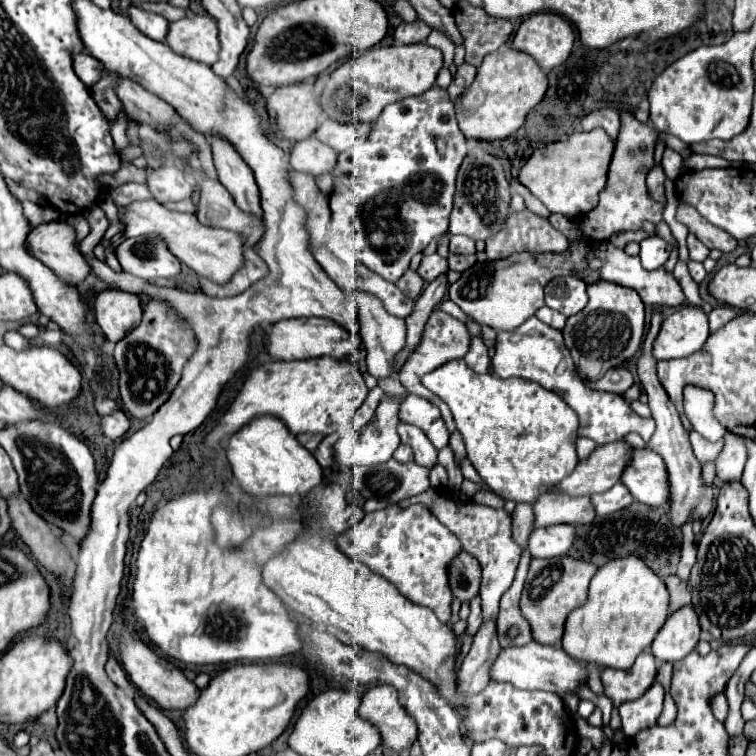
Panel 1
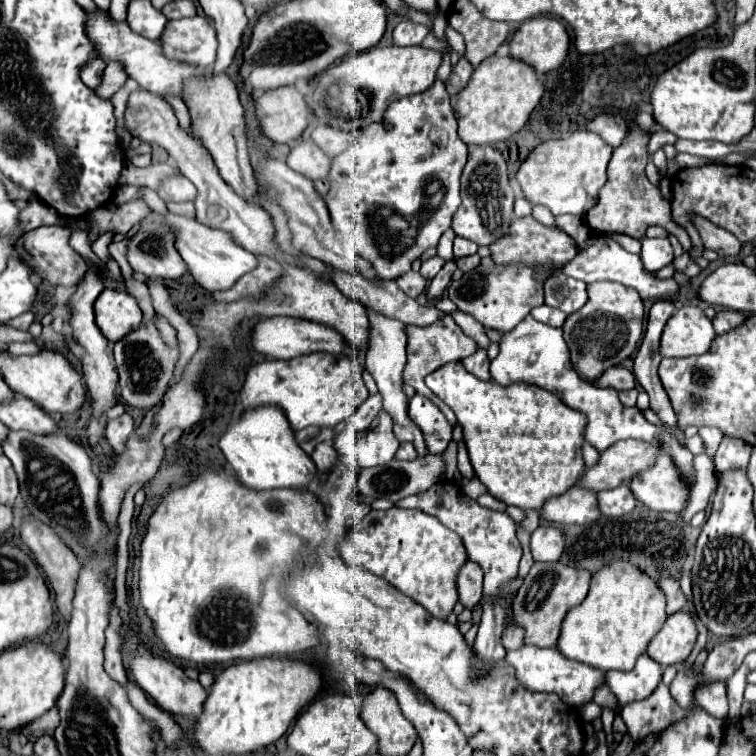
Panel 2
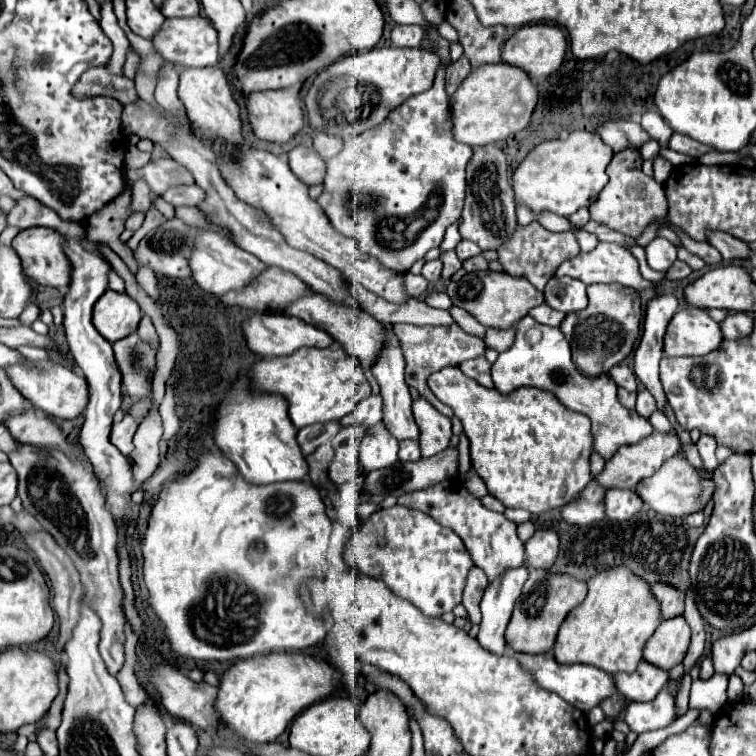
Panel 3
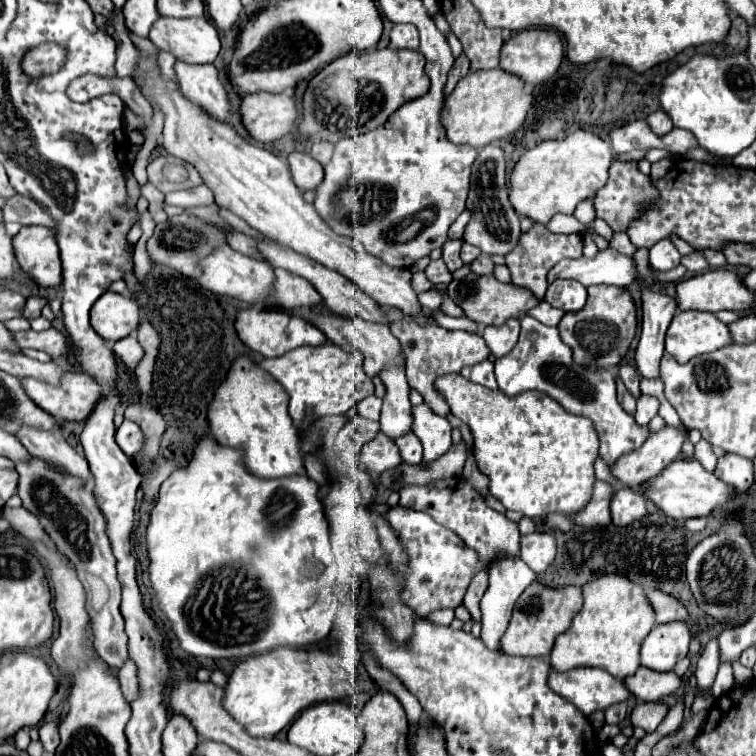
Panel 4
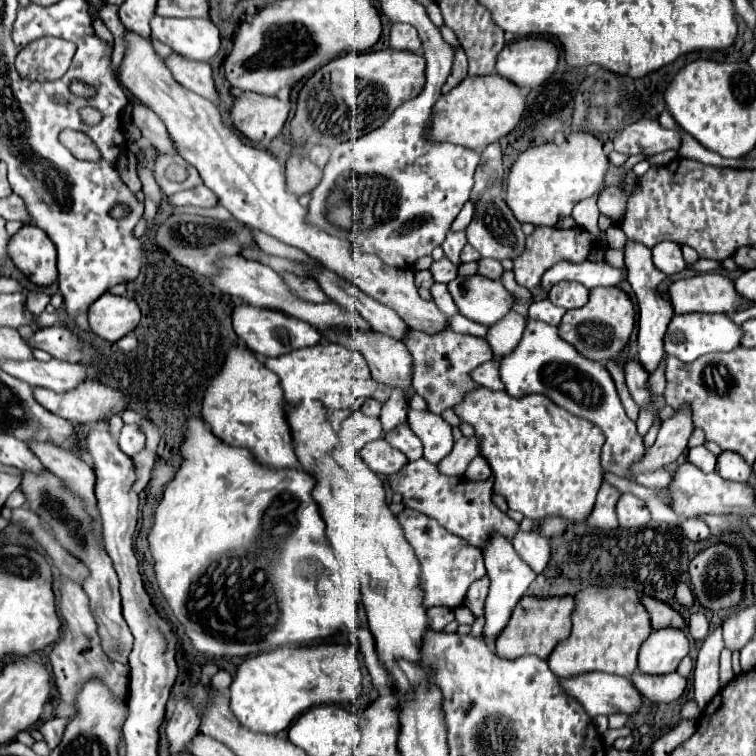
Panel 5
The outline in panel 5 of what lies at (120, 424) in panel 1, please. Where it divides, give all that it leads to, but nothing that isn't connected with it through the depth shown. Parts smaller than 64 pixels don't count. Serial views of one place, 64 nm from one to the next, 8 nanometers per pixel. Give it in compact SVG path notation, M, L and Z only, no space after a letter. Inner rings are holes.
M124 424L122 432L120 432L120 438L118 438L118 446L120 446L120 450L122 450L124 454L128 454L128 456L138 454L138 452L144 448L144 442L146 442L146 438L144 438L144 434L140 432L138 426L134 426L134 424Z

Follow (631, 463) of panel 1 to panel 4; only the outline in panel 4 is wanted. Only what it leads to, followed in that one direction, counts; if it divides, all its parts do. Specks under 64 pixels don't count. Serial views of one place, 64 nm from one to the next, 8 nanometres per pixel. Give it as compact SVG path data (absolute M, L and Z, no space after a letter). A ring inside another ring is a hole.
M674 460L670 466L666 466L658 476L650 478L648 482L642 484L644 494L648 496L654 506L658 506L666 516L676 518L676 520L686 520L694 516L706 516L712 508L722 508L728 504L734 496L732 488L720 482L712 472L706 472L700 462L690 462L690 460Z

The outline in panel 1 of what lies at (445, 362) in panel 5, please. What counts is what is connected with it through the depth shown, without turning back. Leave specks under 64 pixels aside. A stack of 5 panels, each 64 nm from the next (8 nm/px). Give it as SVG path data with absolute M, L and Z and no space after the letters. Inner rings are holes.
M436 308L436 310L430 314L430 318L428 318L424 328L420 342L420 350L416 350L416 354L412 354L412 358L408 360L408 366L404 368L404 374L400 374L400 382L402 382L402 386L408 390L408 394L422 396L422 398L426 398L428 402L432 402L436 408L440 408L442 420L444 420L448 432L454 432L454 430L456 430L454 420L452 420L452 414L450 414L448 406L446 406L440 398L434 398L434 394L432 394L430 390L426 390L426 388L420 384L420 376L424 376L426 372L432 372L434 368L442 366L442 364L448 362L448 360L464 358L464 354L468 352L468 336L470 336L470 334L468 334L468 330L466 330L464 324L460 324L458 320L454 320L452 316L448 316L446 312L442 312L442 310Z

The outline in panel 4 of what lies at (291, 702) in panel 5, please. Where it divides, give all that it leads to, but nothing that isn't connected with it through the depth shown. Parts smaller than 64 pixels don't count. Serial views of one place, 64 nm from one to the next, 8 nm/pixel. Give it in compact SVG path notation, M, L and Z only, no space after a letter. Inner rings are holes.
M276 648L266 654L256 654L252 658L244 658L232 674L228 676L226 688L224 688L224 710L246 728L246 732L254 738L274 738L282 728L288 726L304 708L326 702L326 700L340 700L346 694L354 694L354 676L348 672L344 662L328 652L322 650L294 650L294 648Z

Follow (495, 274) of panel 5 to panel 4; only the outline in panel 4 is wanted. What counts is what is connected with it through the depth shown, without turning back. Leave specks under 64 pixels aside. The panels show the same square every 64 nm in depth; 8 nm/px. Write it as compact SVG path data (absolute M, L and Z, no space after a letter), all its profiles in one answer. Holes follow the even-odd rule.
M480 254L476 262L470 264L470 270L476 274L492 274L492 268L494 268L494 262L486 254Z

